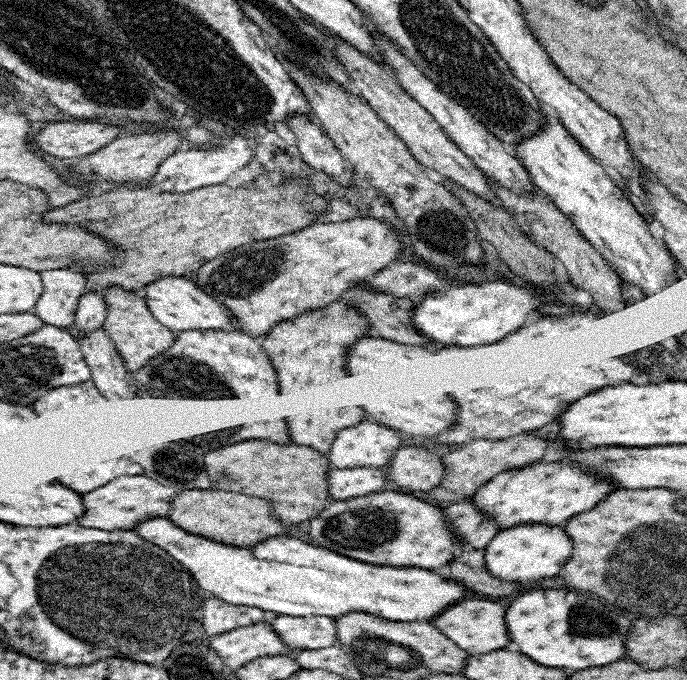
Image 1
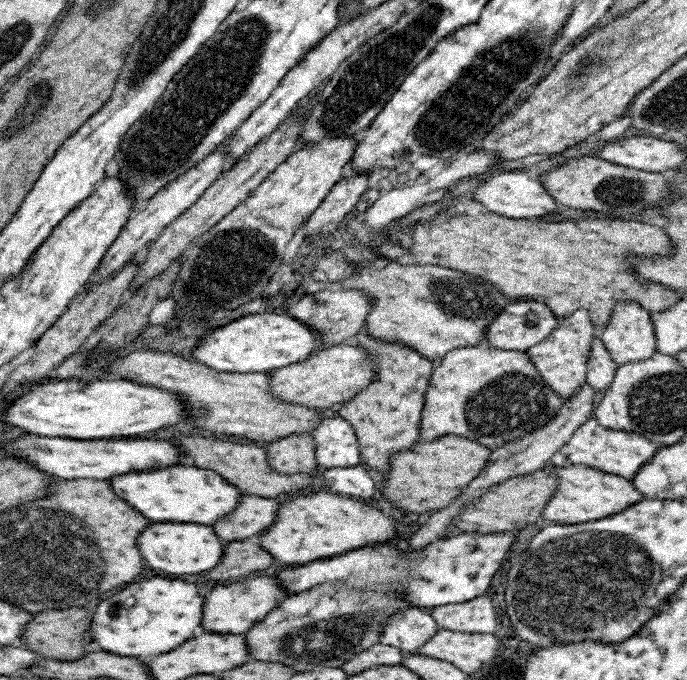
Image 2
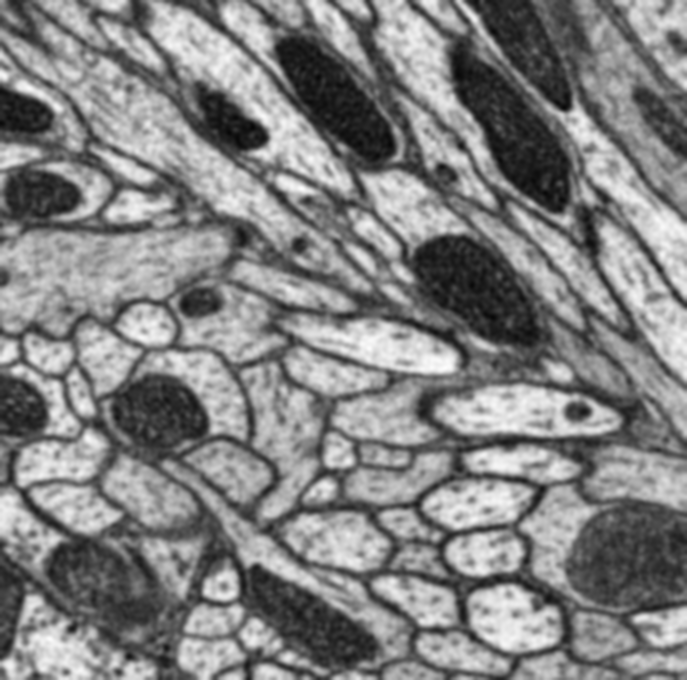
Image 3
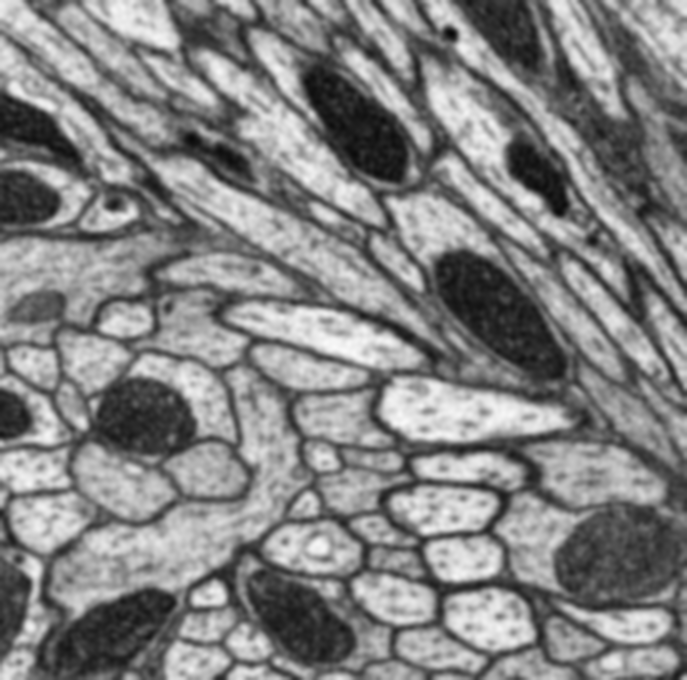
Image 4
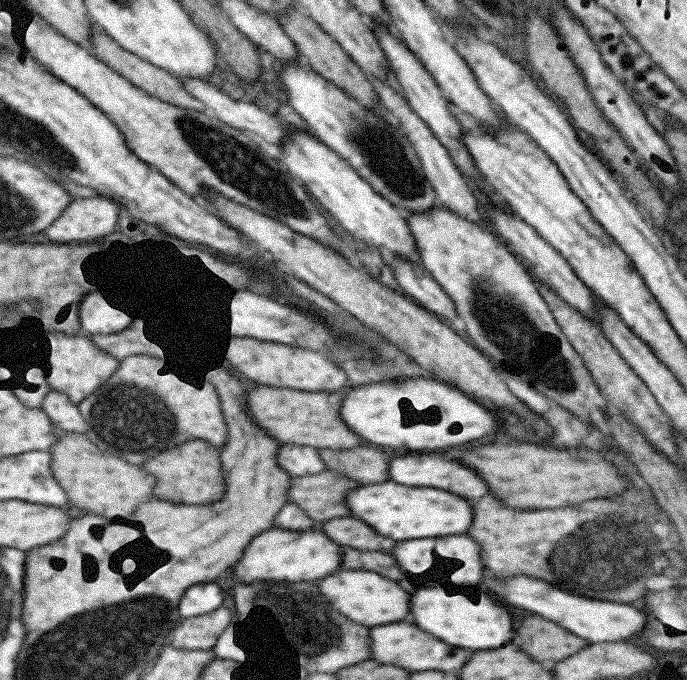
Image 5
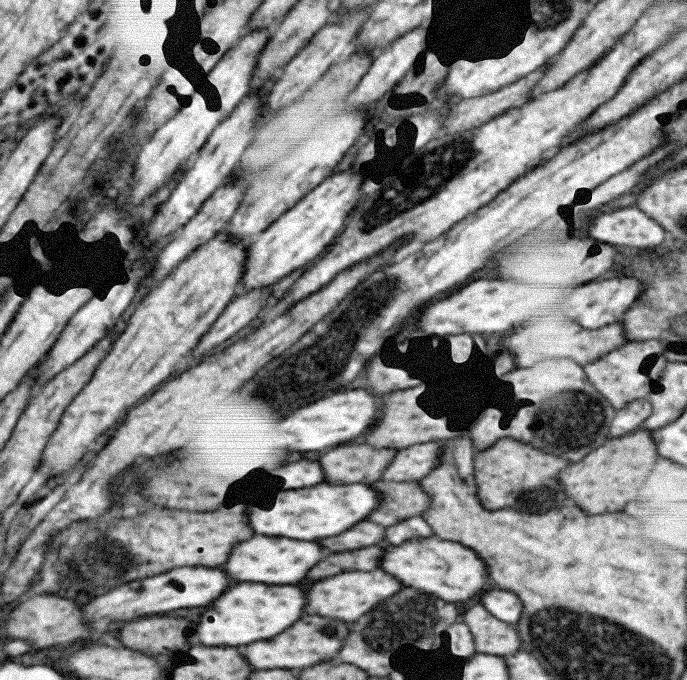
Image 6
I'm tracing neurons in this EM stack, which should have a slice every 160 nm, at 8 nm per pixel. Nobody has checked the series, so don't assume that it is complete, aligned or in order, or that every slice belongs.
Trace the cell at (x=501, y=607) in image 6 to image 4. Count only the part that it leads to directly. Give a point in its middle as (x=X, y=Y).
(x=210, y=594)

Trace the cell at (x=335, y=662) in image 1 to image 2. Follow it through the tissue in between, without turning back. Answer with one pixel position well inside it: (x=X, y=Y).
(x=382, y=655)

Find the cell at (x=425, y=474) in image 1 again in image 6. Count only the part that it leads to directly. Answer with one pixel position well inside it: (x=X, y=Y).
(x=361, y=464)

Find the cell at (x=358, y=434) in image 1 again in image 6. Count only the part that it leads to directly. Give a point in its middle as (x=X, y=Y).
(x=412, y=463)

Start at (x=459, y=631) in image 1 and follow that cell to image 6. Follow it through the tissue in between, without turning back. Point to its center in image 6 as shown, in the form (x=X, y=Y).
(x=346, y=597)

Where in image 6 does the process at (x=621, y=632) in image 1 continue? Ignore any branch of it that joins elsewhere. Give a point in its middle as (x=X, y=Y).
(x=248, y=613)

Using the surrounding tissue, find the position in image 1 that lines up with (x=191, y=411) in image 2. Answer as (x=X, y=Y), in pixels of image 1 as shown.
(x=499, y=426)

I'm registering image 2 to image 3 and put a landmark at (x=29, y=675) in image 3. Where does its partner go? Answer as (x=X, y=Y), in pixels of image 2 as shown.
(x=657, y=675)

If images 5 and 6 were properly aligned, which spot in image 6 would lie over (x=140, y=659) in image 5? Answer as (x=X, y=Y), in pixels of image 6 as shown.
(x=546, y=659)

